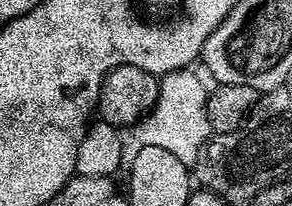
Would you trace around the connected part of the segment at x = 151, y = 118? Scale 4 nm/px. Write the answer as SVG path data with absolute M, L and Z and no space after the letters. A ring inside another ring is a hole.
M191 69L181 71L170 71L168 75L159 79L159 96L154 107L140 118L139 122L132 123L126 133L121 134L121 145L127 149L138 149L143 146L157 146L165 149L166 152L173 153L178 161L186 165L194 164L195 158L203 152L203 146L207 143L212 134L207 116L208 88L203 88L203 83L191 72Z

